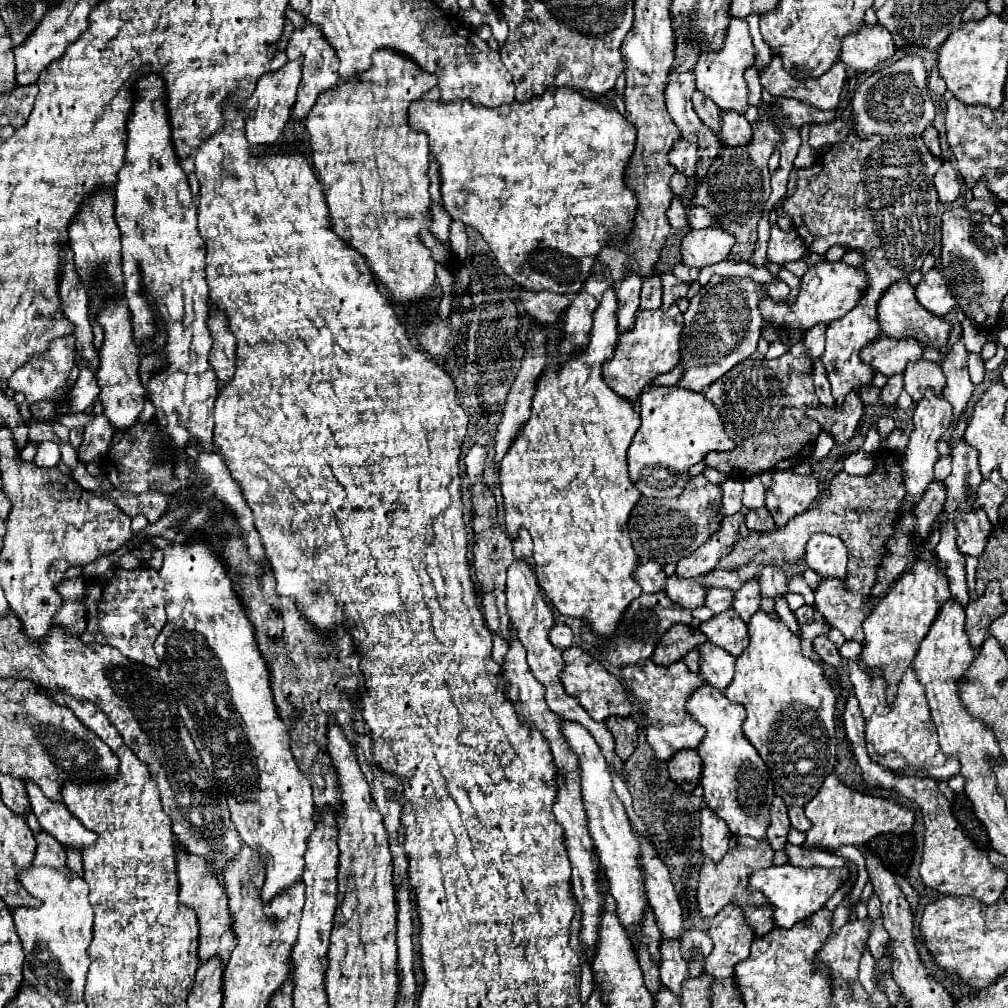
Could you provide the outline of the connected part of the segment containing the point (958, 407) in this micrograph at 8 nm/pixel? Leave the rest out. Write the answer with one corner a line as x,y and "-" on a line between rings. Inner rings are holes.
959,339
959,343
955,343
953,351
943,359
941,369
947,375
945,399
953,405
953,419
957,421
973,393
973,383
971,383
969,371
967,371
967,349
961,339

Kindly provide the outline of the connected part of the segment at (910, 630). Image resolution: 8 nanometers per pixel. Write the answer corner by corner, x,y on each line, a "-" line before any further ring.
919,559
915,561
913,569
903,573
901,579
895,583
895,587
889,589
885,599
881,599
873,613
865,619
865,645
859,659
867,661
867,665
883,669
883,677
887,681
887,701
895,699
899,681
905,673
905,669
911,665
913,657
917,655
917,649
921,641
925,639
931,623
935,621
939,609
949,599
949,581
941,573
935,561

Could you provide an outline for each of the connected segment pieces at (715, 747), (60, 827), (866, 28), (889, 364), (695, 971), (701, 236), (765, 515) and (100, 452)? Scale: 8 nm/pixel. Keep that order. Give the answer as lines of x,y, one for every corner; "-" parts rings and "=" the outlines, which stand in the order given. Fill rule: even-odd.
705,685
689,697
687,709
691,717
695,717
707,729
707,735
697,749
703,757
703,799
707,801
709,809
727,823
733,835
747,835
757,841
763,841
767,837
765,831
769,827
769,807
775,799
775,789
765,761
759,757
759,753
755,753
755,747
743,737
741,725
747,717
743,705
727,701
727,697
719,693
719,689
715,691
711,689
711,685
=
25,779
25,791
31,803
31,811
37,815
41,829
51,833
63,847
73,847
81,851
95,845
97,835
85,829
65,803
47,799
31,779
=
863,23
863,29
859,29
859,33
851,33
847,39
843,39
841,61
855,71
869,71
893,55
893,37
881,25
=
881,337
871,345
863,347
861,361
871,365
875,371
891,377
905,373
909,361
919,361
923,355
923,345
917,341
891,341
889,337
=
685,931
685,937
681,941
681,953
683,959
689,963
691,977
699,977
705,967
705,959
713,949
713,941
703,931
=
691,229
681,243
683,265
703,269
729,257
735,237
723,229
=
765,507
751,511
751,513
747,515
747,523
745,523
745,525
747,525
749,531
753,531
753,533
769,533
769,531
775,531
775,529
777,529
775,523
773,523
771,513
769,513
=
99,415
95,417
87,427
85,427
85,433
83,433
83,441
81,445
77,447
77,457
81,463
91,463
91,461
97,461
101,457
107,455
109,451
109,445
111,445
111,439
113,439
113,425
107,421
105,415

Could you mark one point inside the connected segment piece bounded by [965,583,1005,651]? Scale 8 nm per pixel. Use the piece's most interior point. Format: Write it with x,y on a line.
980,614

